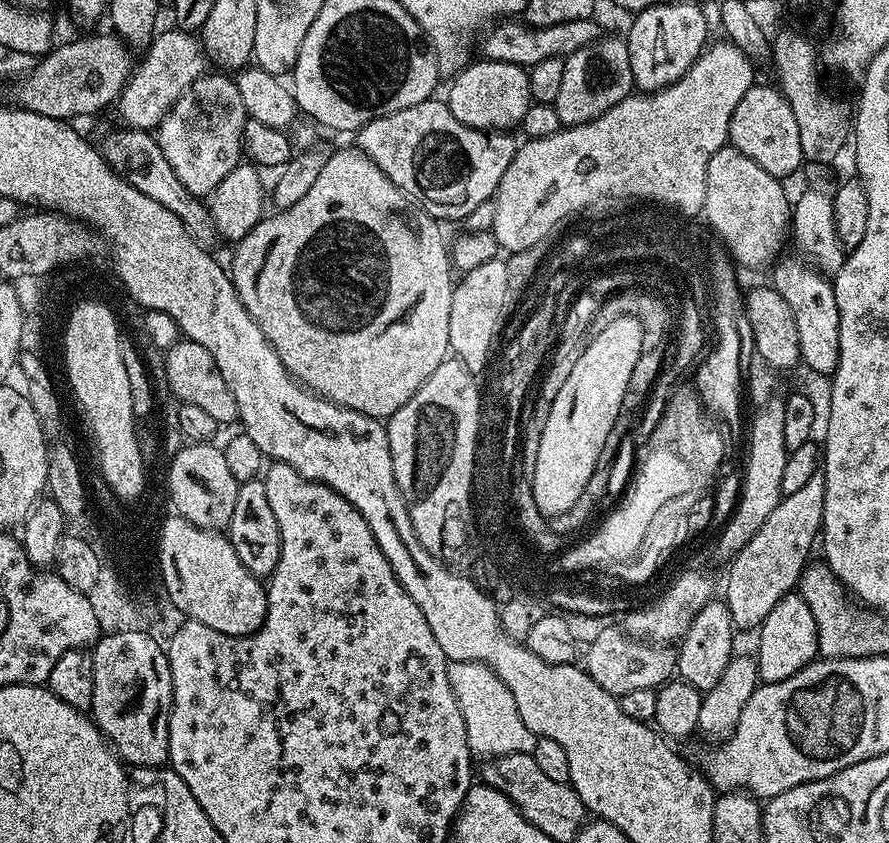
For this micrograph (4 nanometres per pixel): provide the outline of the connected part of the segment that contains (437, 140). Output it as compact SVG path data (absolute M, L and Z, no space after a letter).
M433 98L418 102L418 106L406 106L406 110L398 110L389 116L374 118L355 133L354 144L429 216L440 222L463 222L482 202L495 197L502 174L506 174L506 166L510 166L518 147L518 140L510 135L507 131L484 131L463 125L454 118L443 99Z

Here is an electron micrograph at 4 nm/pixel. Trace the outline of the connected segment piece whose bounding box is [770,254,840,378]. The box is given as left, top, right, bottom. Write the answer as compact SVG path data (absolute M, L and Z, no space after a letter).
M799 255L787 256L775 261L771 269L773 270L771 287L776 288L778 294L782 294L782 298L786 298L786 306L790 306L794 314L794 322L798 325L800 358L803 367L808 367L810 371L817 372L824 378L831 377L838 366L840 353L838 302L834 298L833 281L823 272L817 272L811 263L805 262Z

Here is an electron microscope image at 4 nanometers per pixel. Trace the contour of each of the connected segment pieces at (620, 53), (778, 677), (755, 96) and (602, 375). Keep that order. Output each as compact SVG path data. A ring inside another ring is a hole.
M605 35L595 44L586 46L564 60L562 86L558 90L555 106L561 125L573 128L590 122L606 110L618 106L628 96L633 95L634 85L630 74L630 54L627 43L616 36Z
M793 590L787 596L782 597L766 614L764 623L758 629L760 645L754 649L756 665L760 671L760 679L765 684L782 682L798 670L812 663L818 656L818 634L814 614L810 614L810 606L802 597L799 591Z
M753 83L746 94L742 94L742 102L734 106L734 114L730 118L728 138L731 147L736 148L750 162L758 162L766 174L777 178L792 176L805 163L801 139L798 134L797 119L779 87L772 84Z
M622 316L610 322L604 329L604 336L600 336L593 348L583 358L579 358L574 370L567 375L562 390L558 390L558 398L554 398L554 406L550 406L550 414L546 418L546 430L542 430L542 438L538 442L538 462L530 473L532 498L545 517L566 514L581 497L590 476L601 466L600 455L604 448L609 447L607 439L622 410L622 402L630 386L630 376L634 373L643 348L643 336L644 331L635 316Z

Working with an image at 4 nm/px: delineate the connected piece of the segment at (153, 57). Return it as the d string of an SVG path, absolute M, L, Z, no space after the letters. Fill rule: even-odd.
M157 31L152 43L143 53L144 61L139 61L132 75L129 76L124 89L120 91L118 109L125 125L130 128L156 130L160 127L165 115L174 106L192 83L205 75L206 57L204 46L191 32Z

